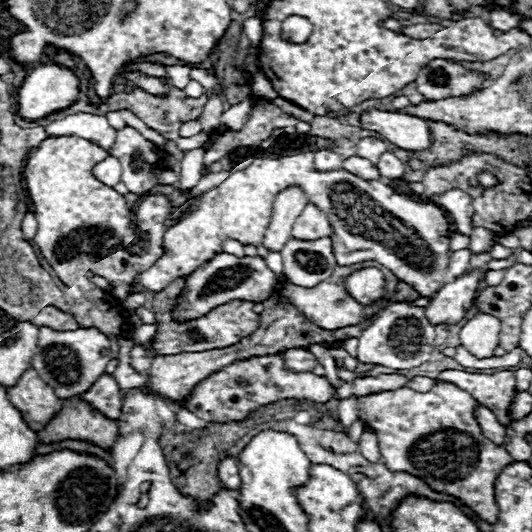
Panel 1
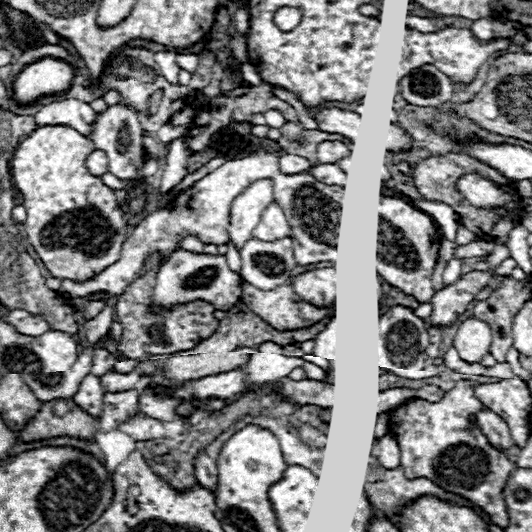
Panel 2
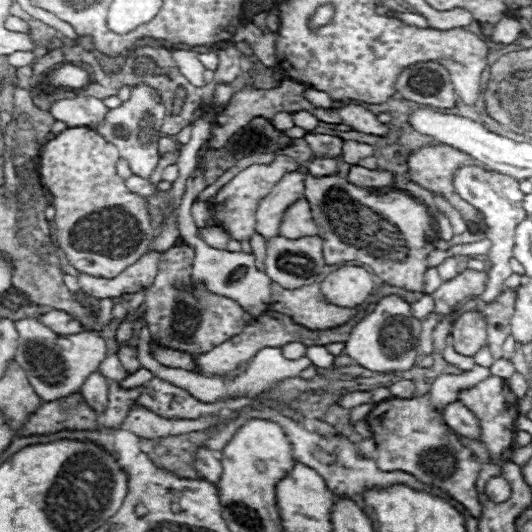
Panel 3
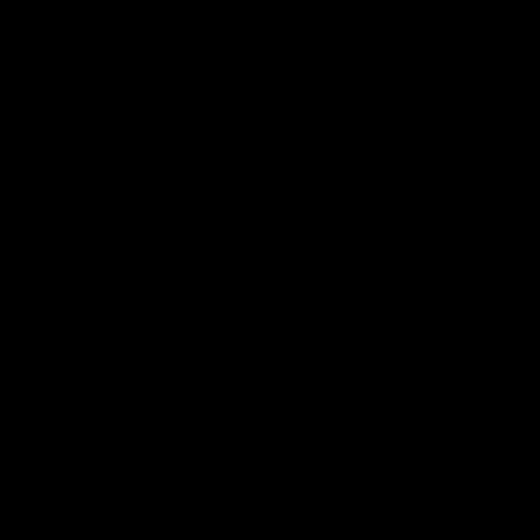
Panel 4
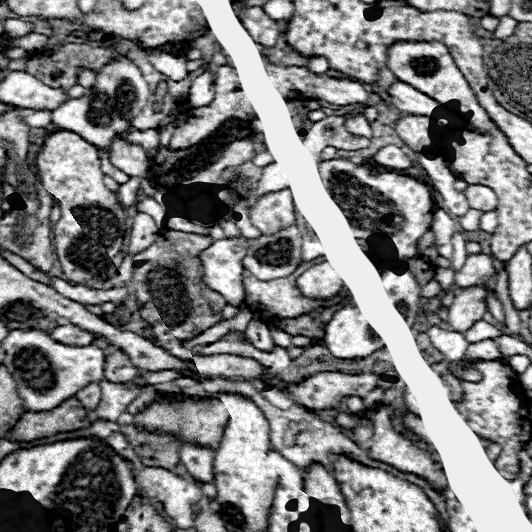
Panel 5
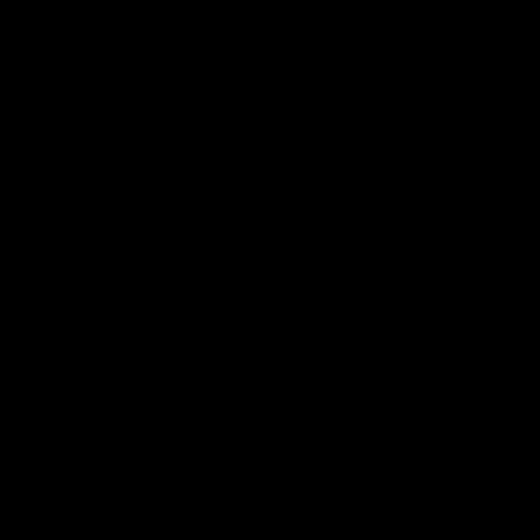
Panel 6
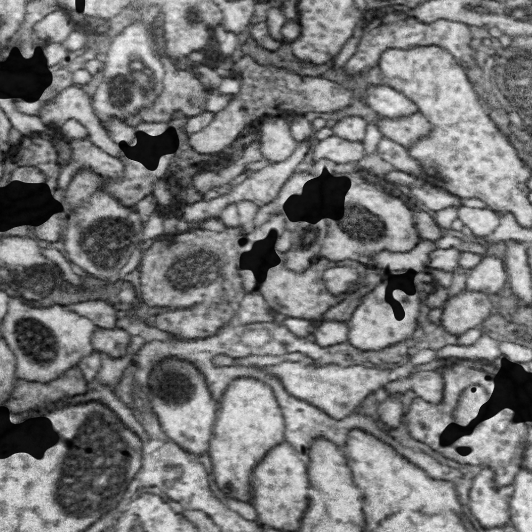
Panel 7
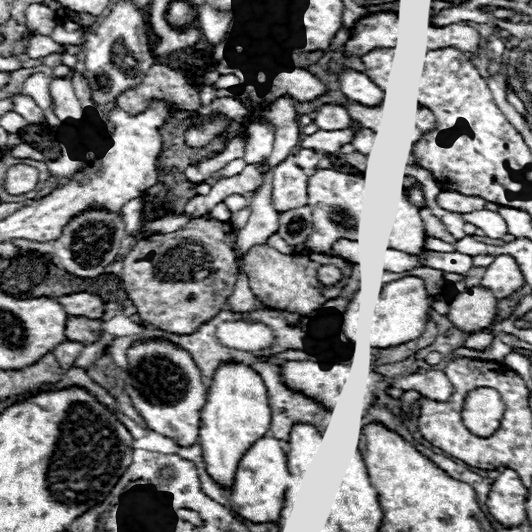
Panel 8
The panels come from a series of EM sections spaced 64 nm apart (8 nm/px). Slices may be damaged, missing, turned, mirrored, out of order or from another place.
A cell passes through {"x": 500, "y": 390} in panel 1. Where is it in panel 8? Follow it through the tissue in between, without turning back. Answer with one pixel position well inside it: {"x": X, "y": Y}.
{"x": 518, "y": 445}

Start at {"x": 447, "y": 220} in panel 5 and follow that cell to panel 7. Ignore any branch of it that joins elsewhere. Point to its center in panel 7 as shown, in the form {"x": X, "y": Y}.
{"x": 445, "y": 259}

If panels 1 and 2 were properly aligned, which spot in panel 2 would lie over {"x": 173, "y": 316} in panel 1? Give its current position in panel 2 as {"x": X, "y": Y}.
{"x": 136, "y": 321}

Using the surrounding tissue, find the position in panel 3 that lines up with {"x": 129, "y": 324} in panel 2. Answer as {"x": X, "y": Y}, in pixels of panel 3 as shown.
{"x": 155, "y": 327}

